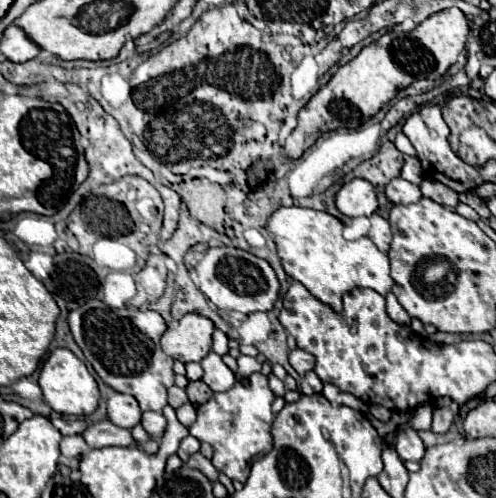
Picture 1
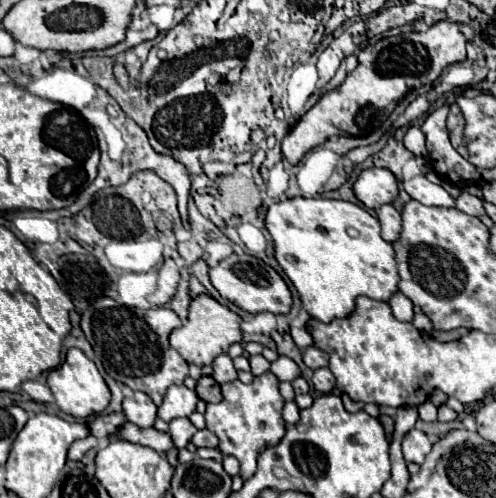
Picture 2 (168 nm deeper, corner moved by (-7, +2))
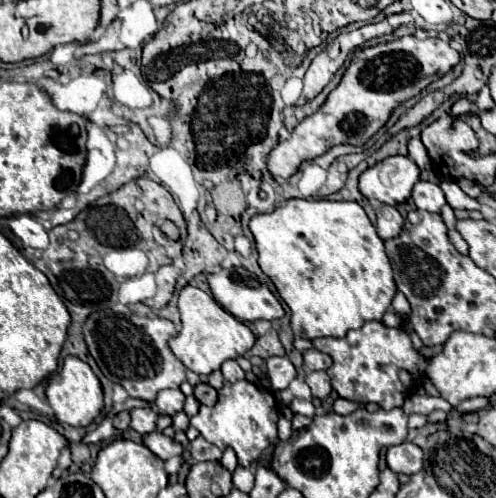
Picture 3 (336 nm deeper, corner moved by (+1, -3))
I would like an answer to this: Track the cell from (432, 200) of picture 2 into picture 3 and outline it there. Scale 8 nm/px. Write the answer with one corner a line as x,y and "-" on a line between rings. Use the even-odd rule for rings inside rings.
418,181
412,189
412,199
418,209
430,211
430,213
440,213
440,209
446,205
444,191
440,189
440,185
430,181

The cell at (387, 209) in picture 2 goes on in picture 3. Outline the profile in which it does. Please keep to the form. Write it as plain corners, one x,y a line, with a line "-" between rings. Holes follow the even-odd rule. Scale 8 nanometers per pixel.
382,203
378,209
376,209
376,231
380,235
380,239
392,239
392,237
398,237
402,227
404,227
404,217
400,215
400,211
392,205
386,205

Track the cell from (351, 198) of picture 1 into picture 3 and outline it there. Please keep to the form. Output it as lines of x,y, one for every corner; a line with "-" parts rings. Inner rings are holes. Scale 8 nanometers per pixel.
394,155
394,157
386,157
384,161
376,163
374,167
366,169
360,175
360,191
368,199
376,199
376,201
388,203
388,205
400,205
400,203
404,203
410,197
412,187
418,181
420,181
420,167
410,157

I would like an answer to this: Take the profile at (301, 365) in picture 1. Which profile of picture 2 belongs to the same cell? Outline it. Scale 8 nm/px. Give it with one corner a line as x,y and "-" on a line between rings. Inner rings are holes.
308,346
304,352
302,352
302,358
304,358
304,364
312,370
316,368
322,368
322,366
328,366
328,354
318,350
316,346

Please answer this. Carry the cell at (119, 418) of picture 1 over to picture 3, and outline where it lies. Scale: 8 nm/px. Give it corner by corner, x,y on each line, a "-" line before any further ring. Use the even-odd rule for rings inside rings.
132,409
130,415
132,415
132,423
130,423
130,427
136,429
138,433
146,435
146,433
156,431
158,413
156,413
154,409

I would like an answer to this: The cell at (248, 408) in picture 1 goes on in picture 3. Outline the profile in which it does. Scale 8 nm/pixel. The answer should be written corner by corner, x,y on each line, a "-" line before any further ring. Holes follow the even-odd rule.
236,381
236,383
224,383
224,387
218,391
218,403
208,407
200,405
200,411
190,419
190,425
200,431
200,435
220,447
222,451
226,447
232,447
238,455
238,463
244,467
250,467
254,461
258,461
260,453
272,443
278,441
276,433
276,421
278,421
278,401
276,397
254,383
248,381

